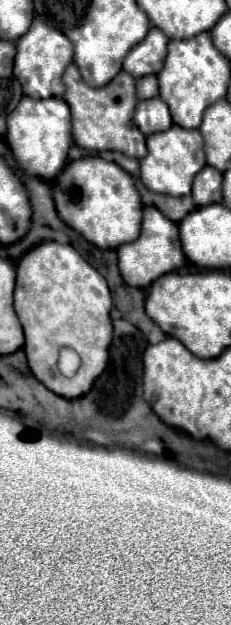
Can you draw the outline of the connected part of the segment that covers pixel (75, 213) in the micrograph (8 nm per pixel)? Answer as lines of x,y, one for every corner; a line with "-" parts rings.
100,156
72,160
56,178
52,198
58,216
70,228
80,232
88,242
102,250
118,248
124,242
132,242
132,238
140,234
140,194
134,186
132,176
126,170
122,170
116,162
108,162

